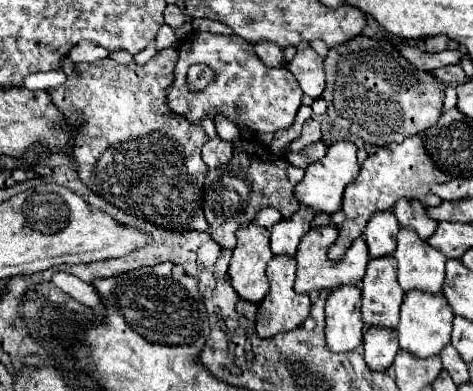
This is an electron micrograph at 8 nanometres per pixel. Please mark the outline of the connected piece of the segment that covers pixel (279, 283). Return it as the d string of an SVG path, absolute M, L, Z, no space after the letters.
M288 255L272 257L266 269L266 277L270 281L270 293L262 299L262 303L258 305L258 313L256 313L256 333L262 339L274 337L286 331L294 331L302 327L302 323L310 315L310 299L306 295L296 295L294 291L294 279L296 279L296 259L294 257L288 257Z

